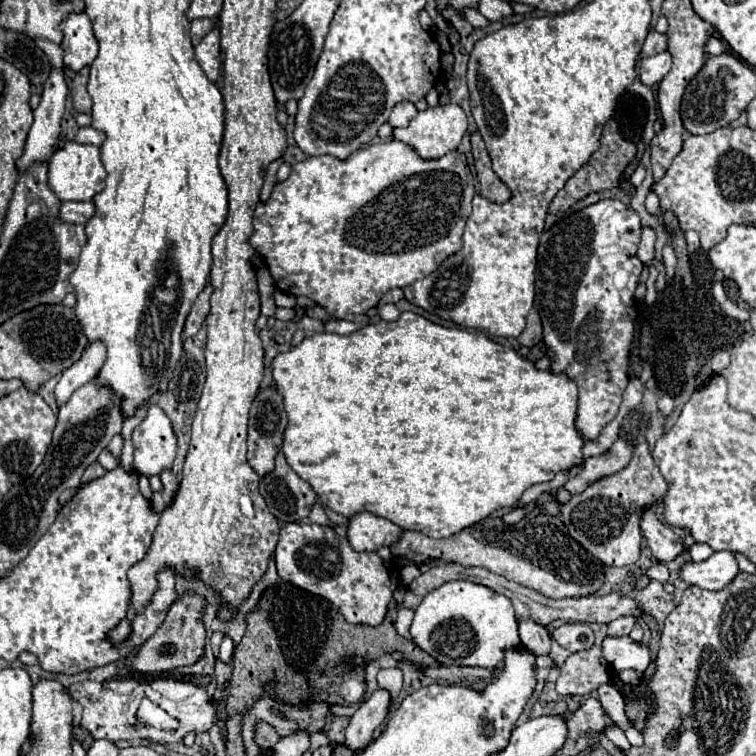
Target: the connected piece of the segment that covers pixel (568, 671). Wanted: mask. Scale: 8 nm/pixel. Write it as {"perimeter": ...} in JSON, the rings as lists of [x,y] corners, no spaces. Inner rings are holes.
{"perimeter":[[[592,646],[588,650],[582,650],[582,652],[576,652],[572,654],[560,668],[560,678],[556,680],[556,690],[558,694],[566,696],[566,694],[588,694],[590,690],[598,688],[600,684],[606,684],[610,682],[610,670],[608,670],[608,664],[602,656],[602,650],[598,646]]]}

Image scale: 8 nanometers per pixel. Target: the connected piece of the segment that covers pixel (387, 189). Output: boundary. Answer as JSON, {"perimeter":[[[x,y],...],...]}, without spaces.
{"perimeter":[[[384,140],[384,142],[376,142],[376,144],[370,144],[370,146],[364,146],[356,152],[352,152],[346,160],[340,160],[340,158],[334,158],[334,156],[306,158],[306,160],[298,162],[296,166],[292,166],[290,176],[282,184],[274,186],[272,196],[266,204],[258,204],[258,208],[254,212],[254,234],[250,238],[250,244],[254,246],[254,250],[260,256],[266,258],[266,264],[272,272],[276,288],[280,288],[282,292],[292,294],[292,296],[312,298],[316,304],[320,304],[334,318],[368,323],[370,318],[366,312],[380,302],[382,294],[386,294],[392,288],[404,288],[404,286],[408,286],[408,284],[412,284],[420,278],[426,278],[450,254],[454,254],[456,250],[462,248],[462,232],[464,232],[466,220],[472,212],[474,188],[476,186],[474,186],[474,178],[472,178],[472,172],[468,168],[466,156],[458,150],[452,150],[442,158],[424,160],[424,158],[418,156],[418,152],[410,144],[404,144],[404,142],[398,142],[398,140]]]}

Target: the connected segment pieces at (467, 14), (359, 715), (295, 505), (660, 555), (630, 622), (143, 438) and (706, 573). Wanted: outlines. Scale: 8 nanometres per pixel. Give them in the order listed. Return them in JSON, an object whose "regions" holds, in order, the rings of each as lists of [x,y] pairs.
{"regions":[[[[464,10],[464,18],[474,26],[474,28],[486,28],[490,20],[486,20],[478,10]]],[[[378,688],[370,698],[366,698],[356,714],[350,718],[350,724],[346,728],[346,740],[344,744],[354,750],[362,750],[370,740],[374,730],[384,722],[390,706],[390,692],[384,688]]],[[[282,452],[276,454],[276,468],[260,480],[260,494],[280,524],[306,518],[316,502],[310,484],[288,466]]],[[[652,510],[644,512],[640,528],[658,562],[670,562],[686,550],[680,536],[670,526],[662,524]]],[[[632,616],[616,618],[616,620],[612,620],[612,622],[608,624],[608,636],[614,636],[614,638],[618,638],[618,636],[628,636],[634,624],[636,624],[636,618],[632,618]]],[[[152,404],[146,418],[132,434],[134,444],[134,468],[144,474],[160,474],[164,468],[172,468],[176,458],[176,436],[170,418],[162,408]]],[[[722,550],[722,552],[714,552],[704,562],[684,564],[680,570],[680,578],[686,580],[688,584],[694,584],[706,590],[722,590],[738,576],[738,572],[740,568],[738,568],[736,556],[732,552]]]]}

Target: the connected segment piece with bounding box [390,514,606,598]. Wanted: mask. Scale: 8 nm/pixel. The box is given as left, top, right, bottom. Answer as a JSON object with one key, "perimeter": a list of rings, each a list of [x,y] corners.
{"perimeter":[[[540,514],[532,520],[520,520],[510,526],[502,518],[486,518],[474,526],[448,538],[428,538],[420,532],[404,530],[398,542],[390,546],[392,556],[404,556],[416,564],[428,560],[456,562],[462,566],[486,568],[508,580],[514,580],[526,588],[532,588],[546,598],[572,598],[590,596],[604,582],[606,566],[590,556],[578,542],[574,542],[558,516]]]}

